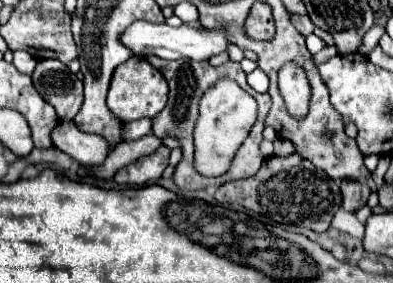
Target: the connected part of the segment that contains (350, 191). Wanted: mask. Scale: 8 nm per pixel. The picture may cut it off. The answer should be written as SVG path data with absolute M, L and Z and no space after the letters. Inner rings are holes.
M345 179L345 181L341 181L341 195L343 195L343 209L353 213L355 209L359 209L367 203L369 187L361 185L359 181Z

